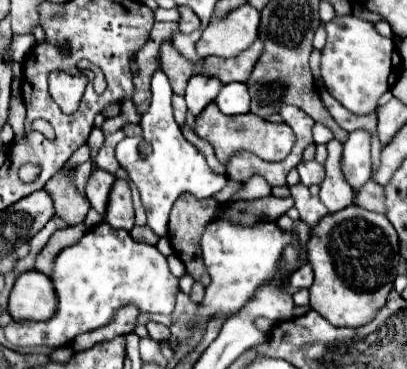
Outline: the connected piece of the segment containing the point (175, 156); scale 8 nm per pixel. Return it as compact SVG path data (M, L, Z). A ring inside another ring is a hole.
M156 70L152 76L152 102L150 108L142 116L142 138L124 138L116 146L116 158L120 166L128 172L132 182L138 186L142 194L142 204L148 212L148 226L162 238L168 234L168 214L172 204L182 196L190 194L198 200L212 198L226 184L226 176L212 172L204 160L204 156L182 136L180 128L172 118L172 88L162 70ZM140 142L148 142L150 154L140 154Z

